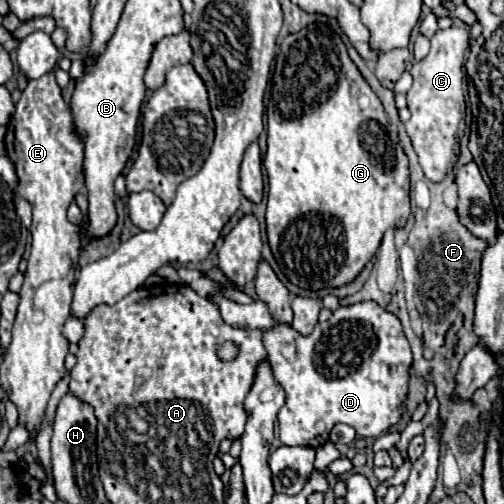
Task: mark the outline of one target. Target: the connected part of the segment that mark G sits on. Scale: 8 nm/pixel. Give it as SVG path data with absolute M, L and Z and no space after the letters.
M314 21L314 23L306 25L304 29L300 29L298 33L290 33L284 37L284 41L280 45L280 53L276 57L276 65L274 65L272 103L268 105L266 115L268 115L268 151L264 157L264 167L268 171L268 185L270 185L266 227L268 227L268 241L270 241L274 257L278 261L278 265L282 267L282 273L298 287L318 291L324 287L340 287L344 283L350 283L362 271L362 267L374 257L384 231L406 223L406 219L410 215L410 199L408 199L410 177L408 177L408 159L406 159L402 147L388 139L388 115L386 115L380 99L376 97L376 93L370 89L370 85L366 83L366 79L362 77L362 73L350 59L342 37L328 23Z

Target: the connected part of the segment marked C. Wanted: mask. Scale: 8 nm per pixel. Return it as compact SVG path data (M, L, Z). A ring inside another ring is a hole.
M452 25L450 29L444 31L436 31L436 35L430 39L430 53L424 61L420 61L418 65L410 67L410 73L414 77L414 85L410 87L410 91L406 93L408 97L408 109L412 113L410 121L406 123L406 133L412 139L414 151L418 155L420 167L424 171L424 175L430 181L442 181L454 167L458 153L460 153L460 137L464 135L466 129L466 101L464 101L464 91L462 91L462 65L464 65L464 55L468 49L468 29L464 27L456 27Z

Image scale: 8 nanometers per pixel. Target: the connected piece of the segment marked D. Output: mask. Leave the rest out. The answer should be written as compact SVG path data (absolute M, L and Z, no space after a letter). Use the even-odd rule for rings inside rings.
M362 301L348 307L338 307L334 315L318 323L310 335L300 335L290 325L278 325L264 333L264 347L268 351L268 363L272 367L274 379L286 393L286 403L278 411L280 441L284 445L304 445L304 447L322 447L324 433L326 439L336 423L346 423L356 429L358 437L378 437L386 433L402 415L402 401L408 387L408 367L412 365L410 345L402 333L400 321L384 311L374 301ZM284 345L294 345L294 359L282 355Z

